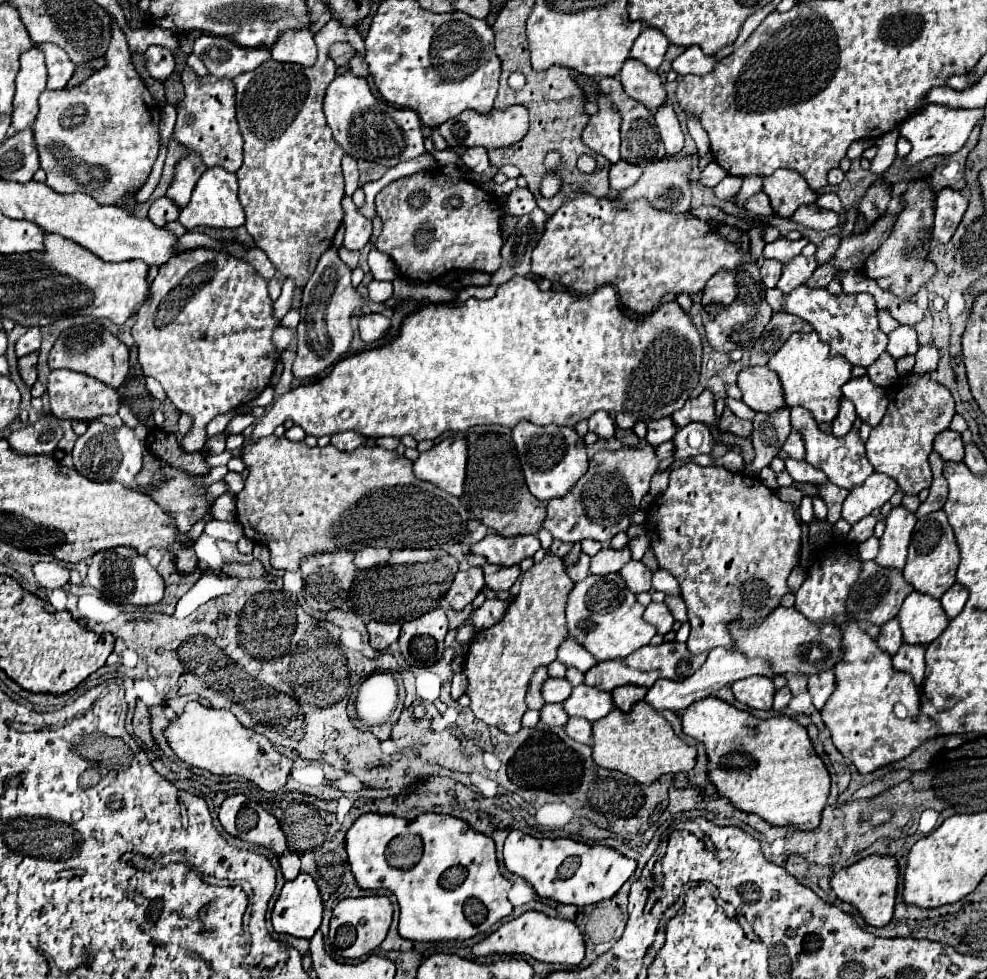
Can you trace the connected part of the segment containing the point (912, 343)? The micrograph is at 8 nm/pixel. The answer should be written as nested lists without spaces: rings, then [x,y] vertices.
[[[898,326],[888,334],[888,348],[886,352],[894,358],[902,358],[908,354],[916,354],[918,350],[918,340],[916,340],[916,330],[912,326]]]

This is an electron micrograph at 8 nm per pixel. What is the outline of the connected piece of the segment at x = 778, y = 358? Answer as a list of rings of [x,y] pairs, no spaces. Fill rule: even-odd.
[[[796,332],[784,346],[768,360],[768,368],[780,378],[784,390],[784,402],[792,406],[802,406],[812,412],[816,422],[832,422],[838,414],[838,402],[842,398],[842,386],[850,380],[852,364],[844,362],[840,356],[830,356],[828,344],[820,340],[816,332]]]

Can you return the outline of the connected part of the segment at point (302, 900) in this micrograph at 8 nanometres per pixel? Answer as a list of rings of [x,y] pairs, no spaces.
[[[298,874],[296,880],[286,882],[272,910],[272,926],[278,934],[292,934],[298,938],[312,938],[322,922],[322,898],[310,874]]]

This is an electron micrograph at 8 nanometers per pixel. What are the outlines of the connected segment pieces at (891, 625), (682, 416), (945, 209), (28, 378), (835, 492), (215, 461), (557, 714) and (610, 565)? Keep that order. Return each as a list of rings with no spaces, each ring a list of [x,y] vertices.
[[[892,618],[886,624],[882,624],[880,636],[878,636],[878,646],[888,654],[896,654],[900,644],[902,644],[902,630],[898,624],[898,618]]]
[[[704,390],[698,398],[692,398],[684,404],[682,410],[674,412],[672,422],[676,422],[674,426],[684,428],[690,422],[704,422],[704,424],[716,424],[716,416],[714,416],[714,398],[708,390]]]
[[[942,188],[936,196],[936,216],[934,216],[934,242],[946,242],[956,232],[968,202],[954,188]]]
[[[32,352],[28,356],[22,356],[18,360],[18,370],[20,370],[20,376],[22,380],[32,386],[36,382],[36,364],[38,364],[38,352]]]
[[[828,482],[826,486],[820,486],[820,496],[828,506],[828,522],[834,524],[840,518],[840,510],[842,510],[842,504],[844,504],[844,500],[848,496],[848,490],[838,488],[838,486]]]
[[[234,450],[234,452],[222,452],[222,454],[208,454],[208,456],[206,456],[206,464],[208,464],[208,468],[224,466],[232,456],[240,456],[240,452]]]
[[[544,704],[540,708],[540,722],[550,724],[550,726],[564,726],[568,720],[568,714],[564,712],[562,704]]]
[[[626,544],[624,548],[620,550],[614,550],[614,548],[602,548],[596,556],[592,556],[592,562],[590,562],[590,572],[592,574],[610,574],[610,572],[620,572],[620,568],[632,560],[632,554],[630,554],[630,544]]]

